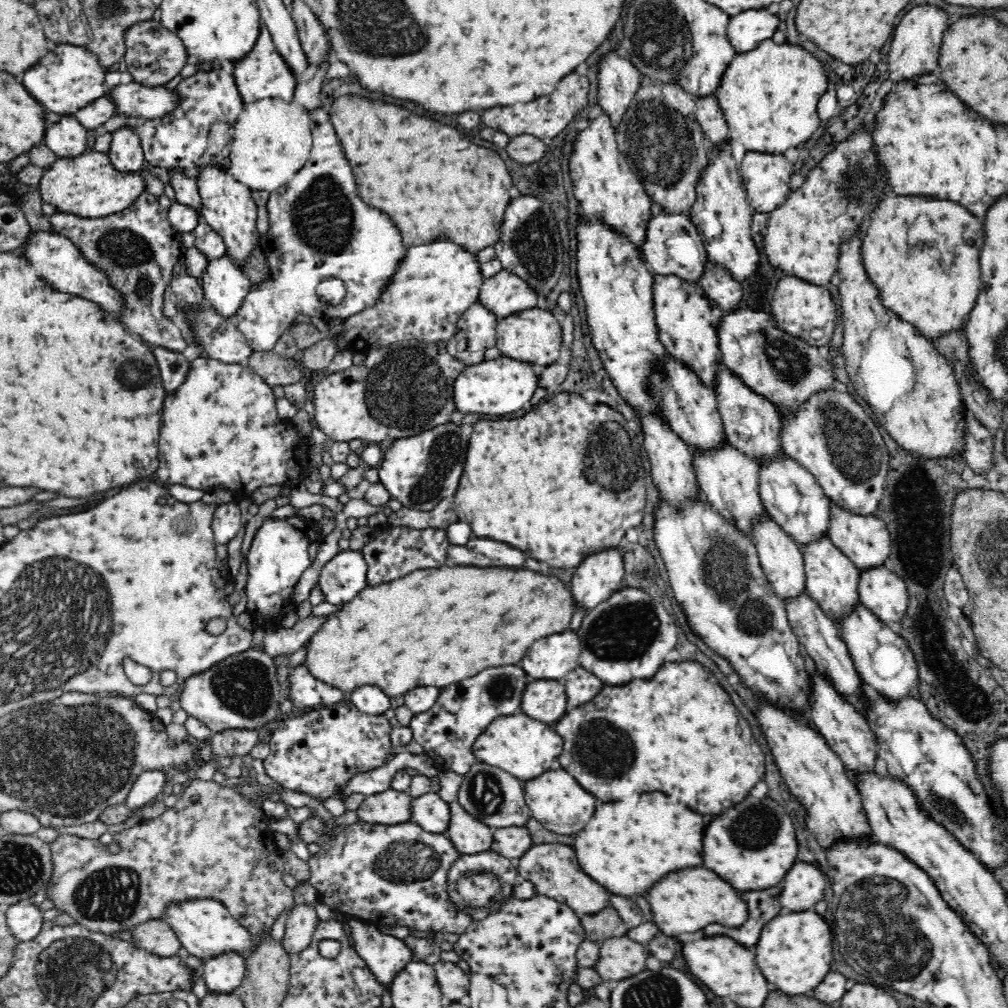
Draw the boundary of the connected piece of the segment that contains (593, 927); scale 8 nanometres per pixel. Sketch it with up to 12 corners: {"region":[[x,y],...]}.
{"region":[[610,906],[581,916],[586,940],[626,936],[628,928]]}

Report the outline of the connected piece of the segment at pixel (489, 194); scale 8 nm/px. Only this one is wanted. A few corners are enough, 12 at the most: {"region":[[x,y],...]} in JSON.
{"region":[[360,95],[328,114],[404,246],[494,246],[512,180],[448,124]]}

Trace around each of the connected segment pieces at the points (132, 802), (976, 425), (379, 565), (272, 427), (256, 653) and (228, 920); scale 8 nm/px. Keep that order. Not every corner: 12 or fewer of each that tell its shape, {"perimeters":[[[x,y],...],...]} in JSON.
{"perimeters":[[[146,770],[125,798],[132,812],[161,798],[168,774]],[[969,413],[962,454],[974,472],[994,468],[994,435]],[[385,525],[361,549],[367,586],[446,562],[446,531]],[[207,356],[167,393],[166,485],[300,477],[270,385]],[[251,648],[189,679],[176,700],[214,733],[278,716],[276,668]],[[212,899],[161,919],[202,960],[246,955],[258,938]]]}

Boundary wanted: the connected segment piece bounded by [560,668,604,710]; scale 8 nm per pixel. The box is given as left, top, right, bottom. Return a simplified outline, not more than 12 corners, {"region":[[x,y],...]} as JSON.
{"region":[[584,668],[564,682],[567,710],[586,704],[604,686]]}

